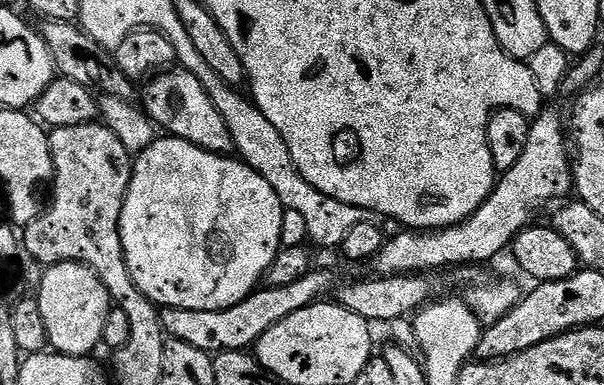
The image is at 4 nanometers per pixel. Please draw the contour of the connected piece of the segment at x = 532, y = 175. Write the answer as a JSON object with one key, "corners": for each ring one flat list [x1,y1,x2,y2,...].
{"corners":[[541,111,528,125,526,150,522,158,497,179,486,202,472,216,460,224,435,230,403,230,392,239,385,239,382,250,374,257,376,272,381,276,428,274,431,268,455,269,457,266,484,266,500,251,511,249,518,233,533,223,532,220,551,200,560,202,574,188,574,160,566,139,566,124,556,112]]}

